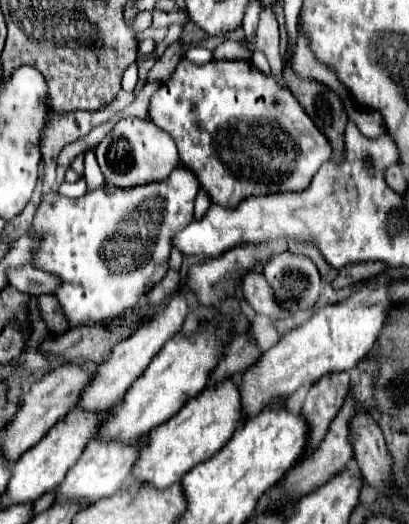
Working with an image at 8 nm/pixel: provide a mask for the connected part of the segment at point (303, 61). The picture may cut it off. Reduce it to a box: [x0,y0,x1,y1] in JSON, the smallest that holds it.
[293,16,349,98]

